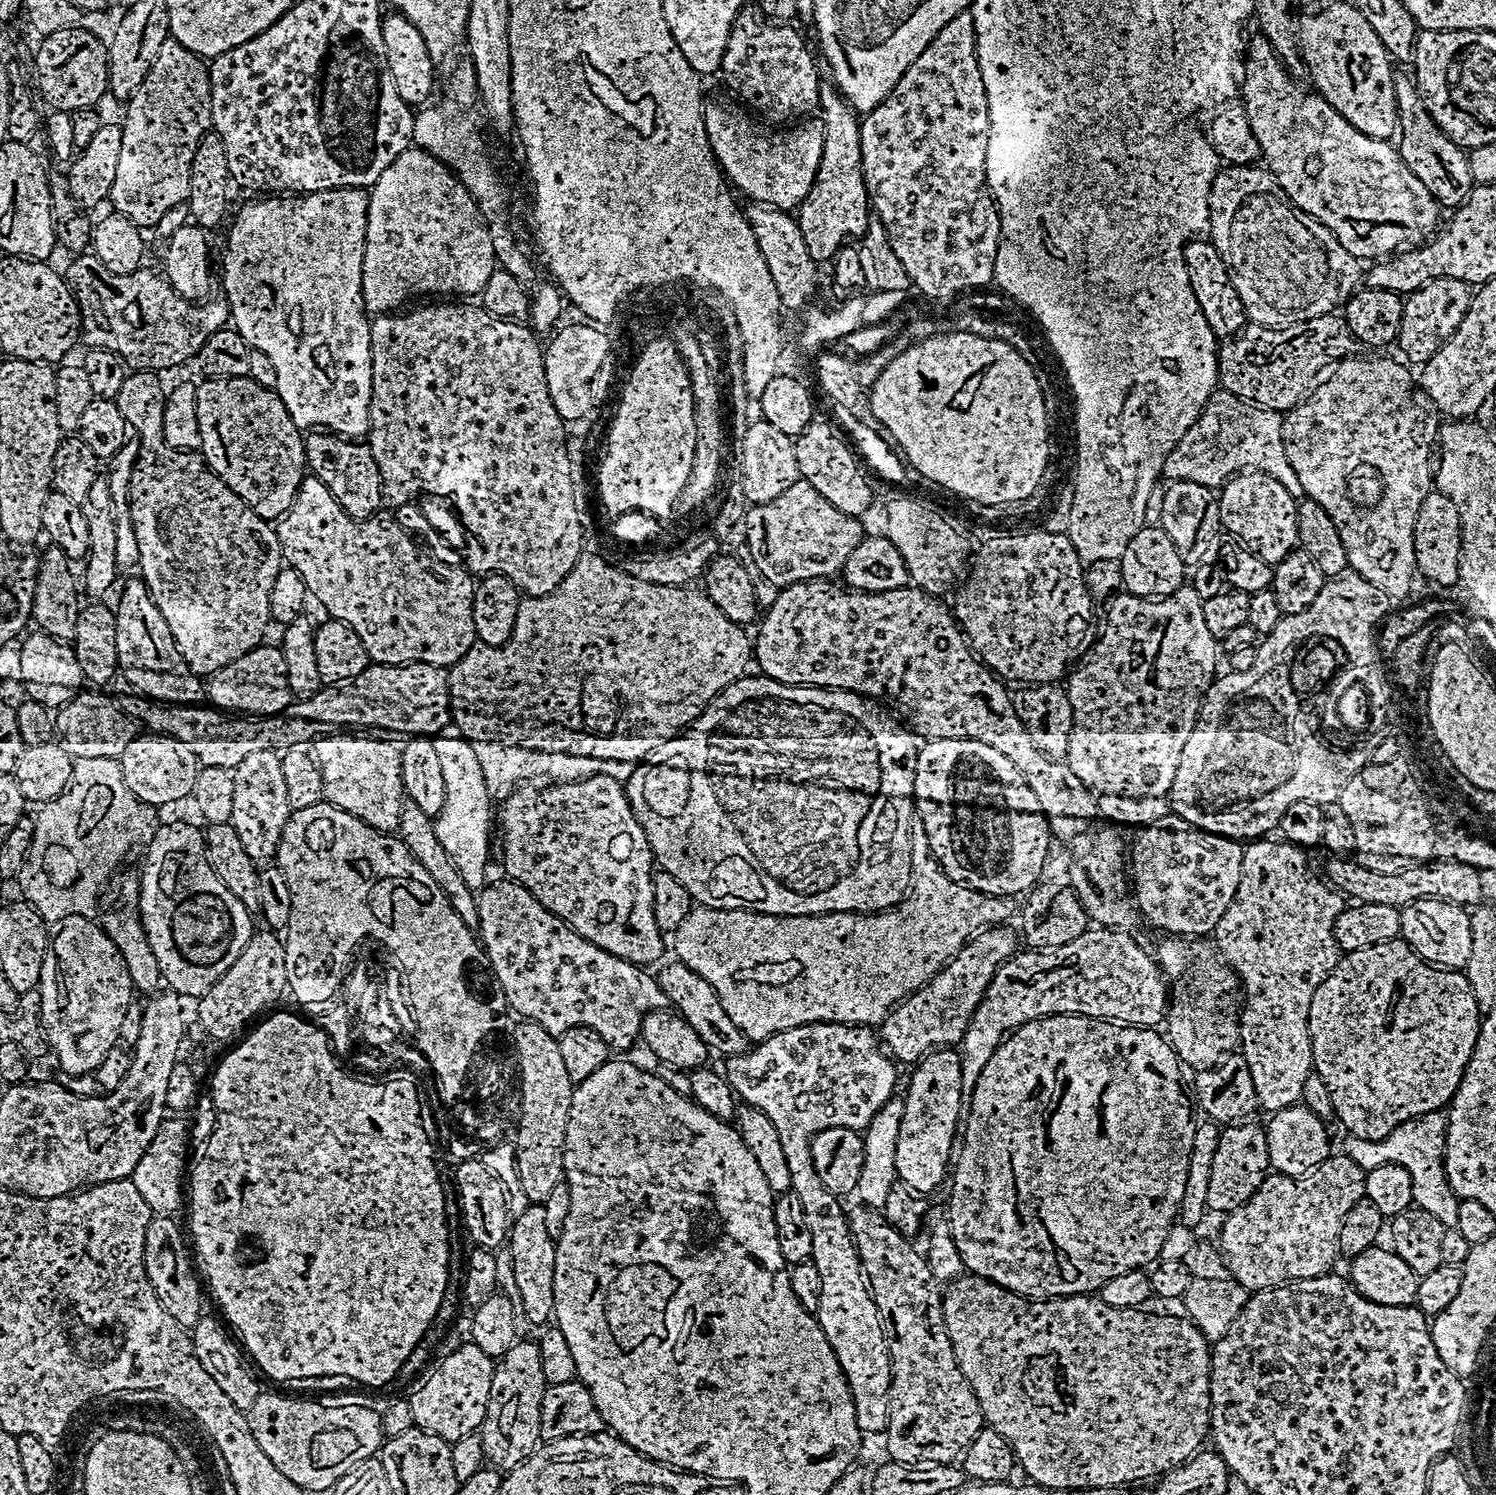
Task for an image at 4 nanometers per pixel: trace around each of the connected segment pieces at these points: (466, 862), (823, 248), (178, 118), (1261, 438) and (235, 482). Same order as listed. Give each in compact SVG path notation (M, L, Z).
M440 734L435 737L438 758L442 761L442 774L446 777L446 802L434 823L439 841L446 846L452 861L458 866L468 888L480 890L489 879L488 851L492 848L494 832L494 804L490 786L484 777L482 762L478 760L474 744L461 734Z
M824 78L820 81L820 107L818 119L824 125L824 141L822 142L822 162L818 162L818 174L806 194L806 198L798 206L798 219L802 238L806 238L806 250L818 262L831 261L841 248L852 242L856 236L863 237L868 228L868 217L870 215L870 201L866 182L864 181L864 170L862 168L862 138L860 137L860 121L855 108L848 105L847 100L832 83L831 79Z
M177 40L162 42L158 58L150 66L142 86L127 101L128 109L122 119L122 151L118 157L118 170L114 173L114 186L108 200L121 216L130 218L142 230L155 229L163 216L170 214L179 204L185 203L190 190L190 162L194 162L194 150L212 122L212 91L208 77L208 64L182 46Z
M1218 388L1208 399L1194 426L1167 455L1162 474L1167 481L1190 481L1213 490L1223 487L1233 476L1245 471L1264 472L1285 486L1297 500L1305 497L1302 482L1286 455L1286 424L1281 413L1258 407Z
M239 376L238 378L226 378L225 380L219 378L205 379L205 384L199 385L196 394L196 401L198 402L198 422L200 423L200 447L199 451L207 462L208 467L212 469L216 475L222 478L222 482L226 482L226 486L230 486L230 490L234 490L234 494L238 494L238 498L242 498L248 507L256 511L263 520L269 522L279 521L281 516L284 516L290 510L296 495L300 490L300 483L304 481L306 475L306 461L304 458L304 436L299 424L294 422L294 418L286 410L286 406L282 402L280 393L270 389L263 388L257 380L246 376Z

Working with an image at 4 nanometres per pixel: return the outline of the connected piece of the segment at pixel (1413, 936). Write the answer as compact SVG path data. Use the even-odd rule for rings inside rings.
M1426 898L1400 909L1400 936L1429 964L1464 970L1471 959L1471 918L1467 907Z

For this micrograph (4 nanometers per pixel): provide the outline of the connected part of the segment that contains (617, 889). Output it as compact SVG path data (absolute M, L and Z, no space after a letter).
M593 774L591 776L583 777L579 780L570 780L567 782L552 782L547 786L549 788L528 788L532 786L524 786L521 792L512 792L508 797L504 800L504 805L499 805L498 808L498 828L504 831L504 868L509 877L515 880L517 884L520 884L524 888L529 888L529 890L538 897L541 902L546 905L552 913L558 918L562 918L566 921L570 927L574 929L582 938L586 938L590 942L594 942L594 946L598 946L602 950L606 950L610 954L614 954L618 958L622 958L623 960L628 960L630 963L635 964L637 966L652 966L648 964L652 964L656 959L659 958L660 955L664 952L664 940L666 940L665 933L661 932L660 927L658 926L658 922L656 921L656 882L654 879L654 853L652 851L652 843L648 840L648 835L646 834L646 830L641 826L640 821L636 819L636 814L633 811L632 803L628 800L628 793L626 791L625 785L623 783L620 784L615 780L614 777L608 776L609 774Z

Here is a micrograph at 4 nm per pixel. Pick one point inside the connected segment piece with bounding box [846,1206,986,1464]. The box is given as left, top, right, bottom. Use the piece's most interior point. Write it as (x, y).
(934, 1414)

